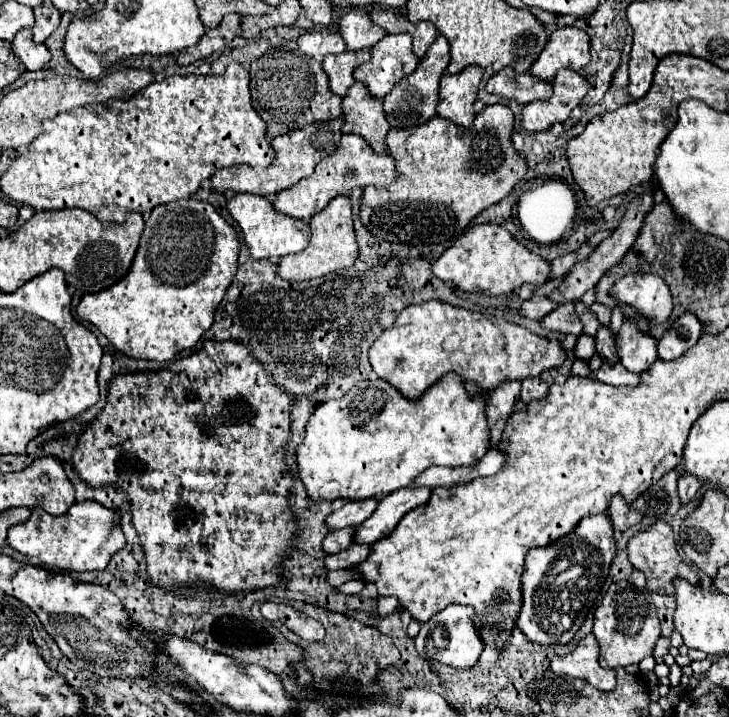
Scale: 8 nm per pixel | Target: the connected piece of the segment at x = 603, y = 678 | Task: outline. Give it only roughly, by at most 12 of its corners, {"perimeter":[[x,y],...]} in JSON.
{"perimeter":[[592,633],[574,651],[554,655],[558,675],[584,679],[600,691],[612,691],[614,669],[598,665]]}

